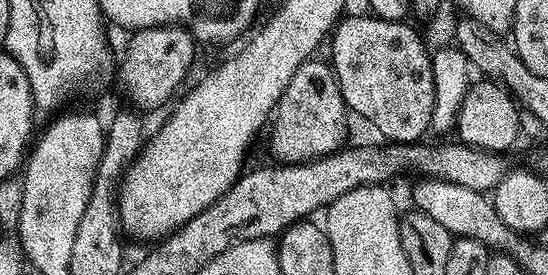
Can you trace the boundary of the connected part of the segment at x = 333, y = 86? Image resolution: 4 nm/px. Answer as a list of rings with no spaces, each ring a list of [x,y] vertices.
[[[317,60],[304,61],[295,71],[295,75],[291,75],[291,83],[287,83],[271,114],[269,149],[277,160],[274,162],[282,166],[303,165],[328,157],[346,144],[345,136],[349,133],[349,125],[345,122],[347,110],[337,75],[332,64],[325,62],[324,65]]]

